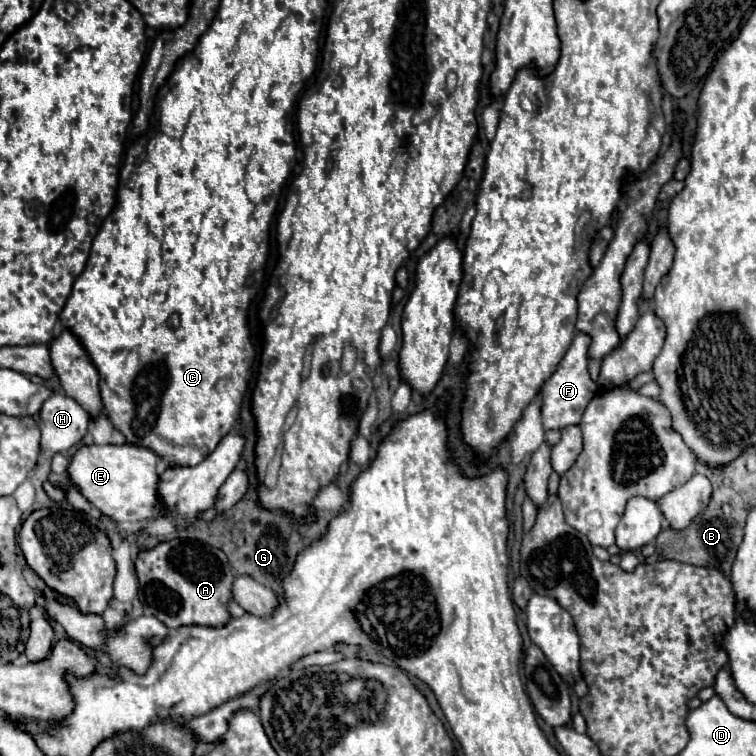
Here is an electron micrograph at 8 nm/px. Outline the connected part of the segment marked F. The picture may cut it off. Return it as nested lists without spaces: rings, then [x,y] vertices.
[[[578,332],[572,340],[572,346],[568,348],[566,356],[558,364],[556,372],[550,376],[550,380],[542,386],[542,424],[544,430],[562,430],[570,424],[578,424],[584,408],[594,398],[598,384],[590,380],[588,374],[588,344],[590,336]]]

